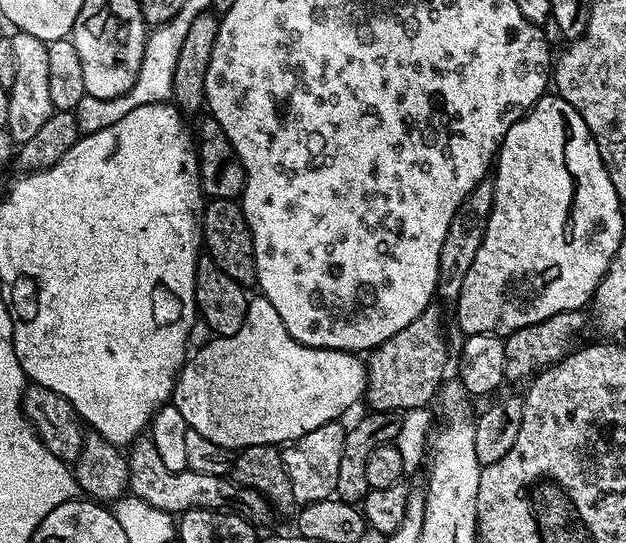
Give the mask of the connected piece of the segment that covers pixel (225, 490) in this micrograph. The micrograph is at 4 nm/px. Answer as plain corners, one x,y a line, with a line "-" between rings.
143,435
129,446
128,460
130,464
129,492
133,496
146,500
152,507
181,515
188,509
225,509
242,514
247,521
261,527
272,514
271,506
265,497
255,489
235,483
229,476
218,476
214,473
185,469
184,471
168,471
156,447
150,442
149,436

